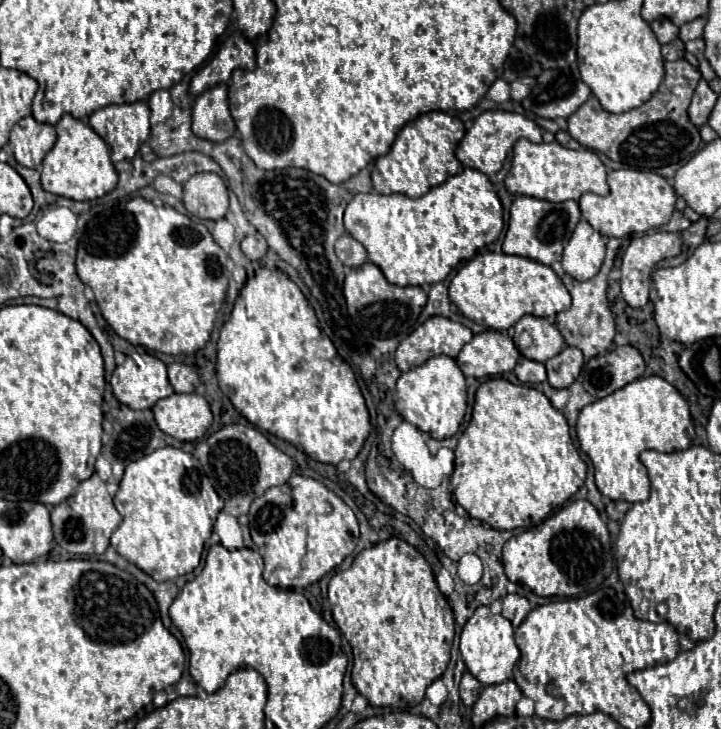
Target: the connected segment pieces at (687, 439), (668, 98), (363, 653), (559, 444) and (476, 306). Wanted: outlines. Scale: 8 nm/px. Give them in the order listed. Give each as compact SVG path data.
M646 376L582 408L576 434L582 452L586 452L594 464L596 486L602 496L636 504L648 500L650 494L648 472L638 458L640 452L686 450L694 436L694 424L688 401L680 392L660 376Z
M680 58L674 62L664 62L664 80L656 94L638 108L632 108L622 114L606 112L596 96L590 96L568 118L568 132L584 148L606 154L610 160L620 160L636 170L656 170L668 164L686 162L702 144L698 126L690 124L688 106L694 94L698 80L702 78L700 70L694 68L688 60Z
M390 538L362 550L352 566L332 576L328 584L328 602L342 636L350 642L354 654L352 684L372 704L382 708L410 710L424 700L426 688L444 674L450 662L454 640L454 614L448 600L438 590L434 572L424 556L404 540Z
M502 378L488 380L476 390L472 420L458 438L454 454L456 462L450 478L450 490L456 496L456 502L470 518L486 522L496 530L530 528L540 524L556 508L568 502L568 498L572 498L586 480L586 464L572 444L564 414L556 410L542 392L530 386L514 386Z
M480 252L460 268L450 282L450 300L468 320L492 330L508 330L526 314L552 318L570 308L570 294L550 266L496 252Z

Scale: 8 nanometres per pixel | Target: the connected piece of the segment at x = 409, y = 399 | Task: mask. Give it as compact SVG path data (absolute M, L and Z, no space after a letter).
M442 354L404 372L396 384L396 410L406 422L428 432L436 440L454 436L466 414L466 382L456 360Z

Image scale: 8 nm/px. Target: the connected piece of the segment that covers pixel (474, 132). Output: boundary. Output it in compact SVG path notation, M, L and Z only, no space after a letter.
M496 110L496 112L482 112L472 128L466 132L466 136L462 138L460 146L458 146L458 160L466 166L466 168L476 168L480 172L484 172L486 176L494 183L497 173L502 170L514 142L518 138L528 138L530 142L536 142L540 144L542 142L542 130L538 128L538 124L526 116L520 116L520 114L514 114L514 112L502 112L502 110Z

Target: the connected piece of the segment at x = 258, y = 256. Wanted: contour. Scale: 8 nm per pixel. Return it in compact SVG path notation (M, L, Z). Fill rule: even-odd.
M258 232L252 236L246 236L242 240L242 252L246 254L248 260L262 260L268 252L268 244L264 240L264 236L260 236Z

